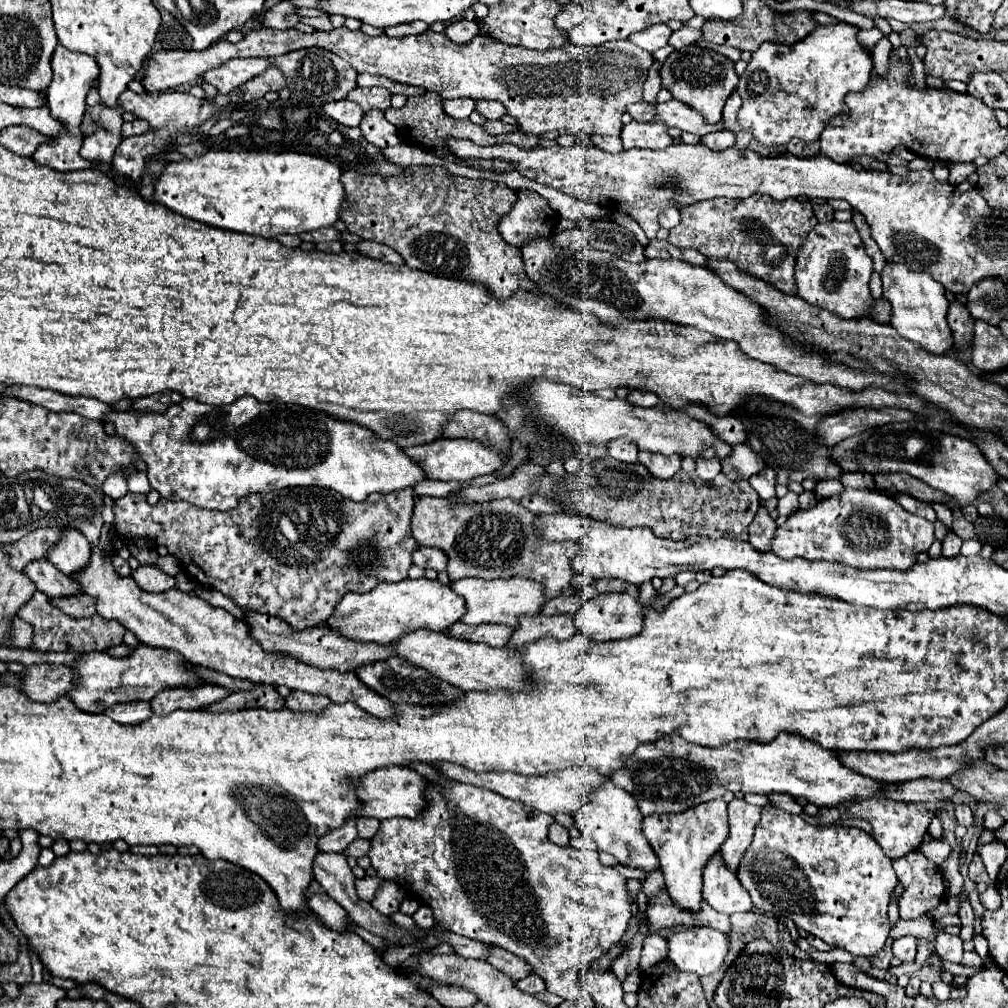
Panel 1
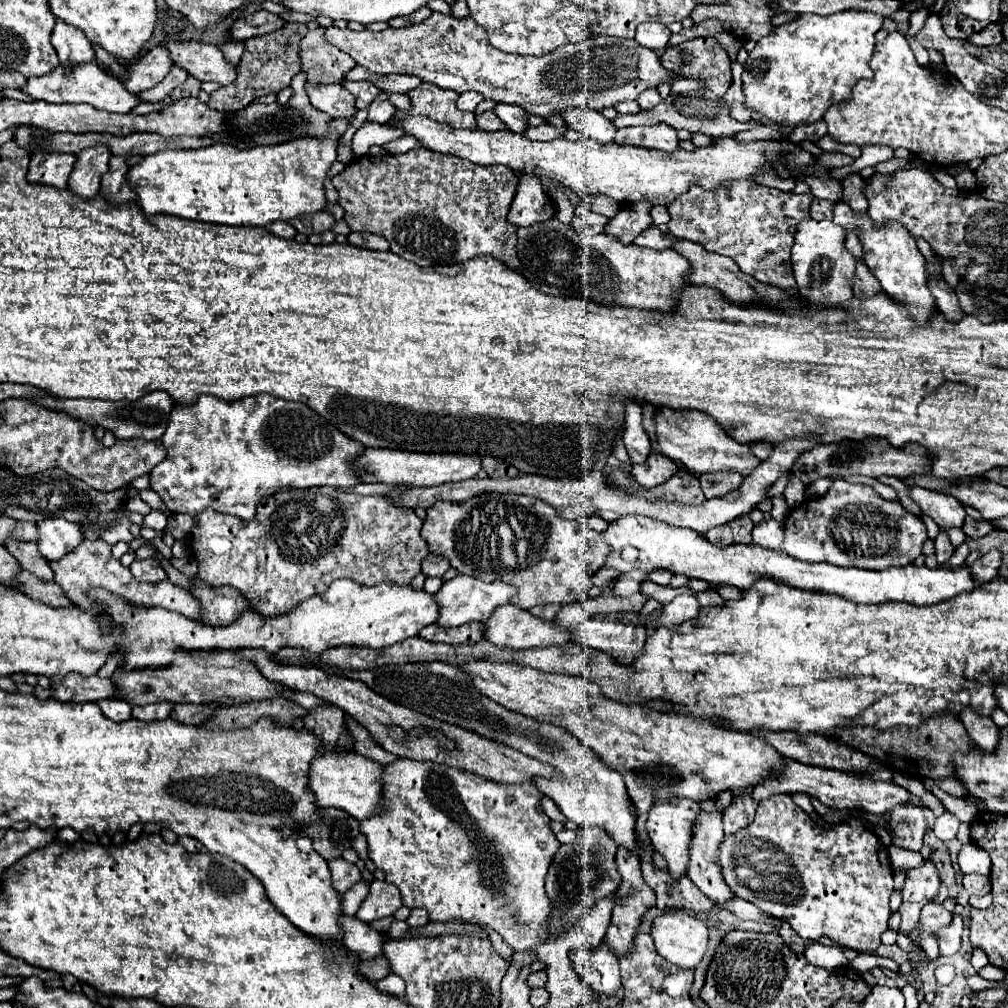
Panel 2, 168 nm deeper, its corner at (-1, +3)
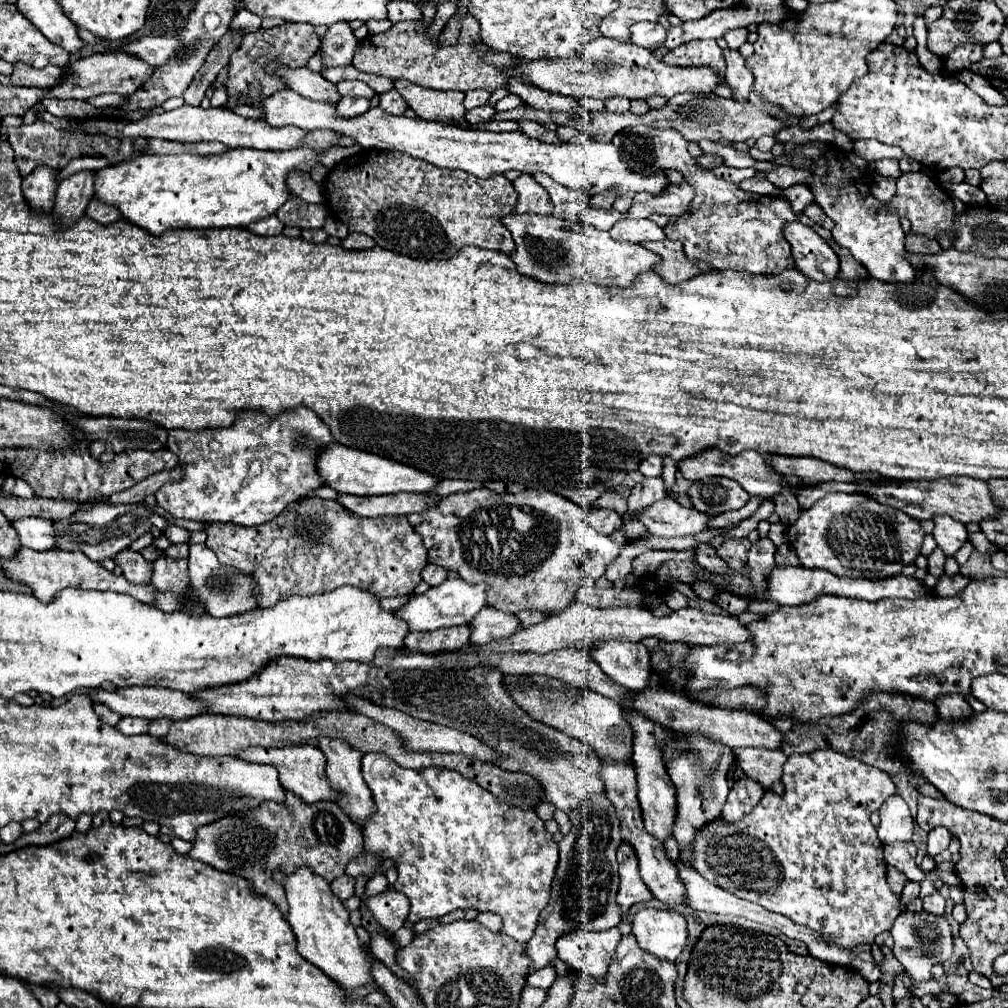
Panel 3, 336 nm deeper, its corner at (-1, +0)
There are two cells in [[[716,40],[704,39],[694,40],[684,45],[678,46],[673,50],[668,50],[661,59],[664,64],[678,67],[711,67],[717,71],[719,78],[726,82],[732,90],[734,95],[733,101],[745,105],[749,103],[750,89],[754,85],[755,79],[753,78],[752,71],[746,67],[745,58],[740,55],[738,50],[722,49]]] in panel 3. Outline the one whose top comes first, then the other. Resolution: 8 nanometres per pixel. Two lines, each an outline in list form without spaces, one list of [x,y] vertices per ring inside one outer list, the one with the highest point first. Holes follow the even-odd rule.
[[[694,40],[673,50],[668,50],[661,59],[664,64],[678,67],[711,67],[719,78],[725,79],[725,59],[723,49],[716,40]]]
[[[723,49],[725,59],[725,79],[732,94],[733,101],[745,105],[749,103],[750,89],[754,85],[752,71],[746,67],[745,58],[740,55],[738,50]]]

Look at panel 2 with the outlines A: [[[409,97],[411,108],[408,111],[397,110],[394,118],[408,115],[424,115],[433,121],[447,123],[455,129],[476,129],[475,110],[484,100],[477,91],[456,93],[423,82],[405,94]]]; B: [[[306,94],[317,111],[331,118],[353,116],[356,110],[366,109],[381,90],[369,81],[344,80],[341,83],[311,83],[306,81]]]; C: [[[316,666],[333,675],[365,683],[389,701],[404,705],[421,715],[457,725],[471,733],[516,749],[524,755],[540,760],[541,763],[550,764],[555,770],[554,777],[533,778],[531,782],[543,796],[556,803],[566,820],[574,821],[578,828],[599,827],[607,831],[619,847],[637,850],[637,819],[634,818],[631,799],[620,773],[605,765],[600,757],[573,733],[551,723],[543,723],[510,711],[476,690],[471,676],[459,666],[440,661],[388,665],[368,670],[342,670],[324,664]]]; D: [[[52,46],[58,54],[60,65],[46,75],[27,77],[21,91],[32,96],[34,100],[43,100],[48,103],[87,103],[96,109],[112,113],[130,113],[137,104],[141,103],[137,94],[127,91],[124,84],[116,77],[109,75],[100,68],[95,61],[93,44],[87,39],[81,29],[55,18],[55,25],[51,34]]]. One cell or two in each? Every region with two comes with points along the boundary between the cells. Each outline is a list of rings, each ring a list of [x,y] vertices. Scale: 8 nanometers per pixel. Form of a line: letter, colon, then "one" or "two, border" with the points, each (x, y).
A: two, border (459, 94), (455, 104), (461, 110), (474, 112)
B: two, border (340, 84), (351, 94), (357, 108)
C: one
D: two, border (94, 60), (79, 62), (70, 67), (60, 65)

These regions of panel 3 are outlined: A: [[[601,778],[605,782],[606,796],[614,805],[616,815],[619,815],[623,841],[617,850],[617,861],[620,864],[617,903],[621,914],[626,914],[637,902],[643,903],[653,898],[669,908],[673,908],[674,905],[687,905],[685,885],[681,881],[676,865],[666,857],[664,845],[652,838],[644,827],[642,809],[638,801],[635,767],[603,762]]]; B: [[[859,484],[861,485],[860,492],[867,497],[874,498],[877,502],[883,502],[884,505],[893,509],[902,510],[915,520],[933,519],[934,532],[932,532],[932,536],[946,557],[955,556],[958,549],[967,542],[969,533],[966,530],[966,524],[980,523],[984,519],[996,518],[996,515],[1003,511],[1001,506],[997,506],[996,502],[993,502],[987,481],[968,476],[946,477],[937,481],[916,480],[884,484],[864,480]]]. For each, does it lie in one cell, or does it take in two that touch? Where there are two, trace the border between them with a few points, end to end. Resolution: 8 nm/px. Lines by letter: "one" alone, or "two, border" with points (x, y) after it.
A: two, border (623, 842), (625, 841), (634, 850), (639, 876), (654, 897)
B: two, border (932, 518), (945, 513), (965, 524)

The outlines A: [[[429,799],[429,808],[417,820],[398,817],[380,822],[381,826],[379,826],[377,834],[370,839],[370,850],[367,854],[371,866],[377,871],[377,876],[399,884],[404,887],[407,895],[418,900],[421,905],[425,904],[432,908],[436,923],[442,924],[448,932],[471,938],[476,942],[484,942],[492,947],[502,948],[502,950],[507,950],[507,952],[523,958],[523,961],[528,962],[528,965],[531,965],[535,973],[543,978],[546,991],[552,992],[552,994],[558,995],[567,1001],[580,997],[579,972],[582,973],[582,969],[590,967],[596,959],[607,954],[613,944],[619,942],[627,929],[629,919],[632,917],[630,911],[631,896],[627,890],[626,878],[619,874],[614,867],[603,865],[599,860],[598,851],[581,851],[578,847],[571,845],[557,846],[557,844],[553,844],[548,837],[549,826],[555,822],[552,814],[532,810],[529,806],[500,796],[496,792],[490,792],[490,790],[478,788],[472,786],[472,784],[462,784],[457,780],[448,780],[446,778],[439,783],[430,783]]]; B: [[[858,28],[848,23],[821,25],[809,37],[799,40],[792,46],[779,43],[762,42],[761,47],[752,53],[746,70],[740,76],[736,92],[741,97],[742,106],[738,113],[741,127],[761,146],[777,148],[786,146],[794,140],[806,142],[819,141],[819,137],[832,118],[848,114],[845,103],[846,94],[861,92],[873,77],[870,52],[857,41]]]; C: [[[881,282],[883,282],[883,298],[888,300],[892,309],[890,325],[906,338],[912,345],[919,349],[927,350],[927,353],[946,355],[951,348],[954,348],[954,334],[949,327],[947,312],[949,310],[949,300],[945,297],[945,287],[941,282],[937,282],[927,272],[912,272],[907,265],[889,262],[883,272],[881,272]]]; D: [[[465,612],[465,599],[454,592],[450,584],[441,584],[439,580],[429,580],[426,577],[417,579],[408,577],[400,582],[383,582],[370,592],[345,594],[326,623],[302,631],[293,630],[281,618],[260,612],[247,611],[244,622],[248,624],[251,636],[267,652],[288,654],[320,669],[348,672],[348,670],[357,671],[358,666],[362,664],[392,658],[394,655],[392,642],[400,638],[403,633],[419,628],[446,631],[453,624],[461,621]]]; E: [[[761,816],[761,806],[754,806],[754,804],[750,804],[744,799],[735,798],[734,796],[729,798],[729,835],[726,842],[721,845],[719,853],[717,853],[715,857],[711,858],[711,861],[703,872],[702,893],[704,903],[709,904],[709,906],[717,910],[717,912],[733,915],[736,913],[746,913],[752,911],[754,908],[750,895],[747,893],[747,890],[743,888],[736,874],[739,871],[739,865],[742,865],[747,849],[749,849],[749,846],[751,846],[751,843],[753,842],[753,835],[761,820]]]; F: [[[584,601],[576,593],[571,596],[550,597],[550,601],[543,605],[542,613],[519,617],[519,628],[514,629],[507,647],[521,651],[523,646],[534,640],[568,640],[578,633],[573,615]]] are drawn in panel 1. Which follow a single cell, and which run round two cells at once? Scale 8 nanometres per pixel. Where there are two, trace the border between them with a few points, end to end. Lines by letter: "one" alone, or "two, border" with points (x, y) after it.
A: one
B: one
C: one
D: two, border (325, 625), (334, 627), (346, 636), (357, 640), (391, 645)
E: two, border (719, 852), (722, 862), (735, 874)
F: two, border (541, 613), (547, 615), (569, 613), (572, 616)

